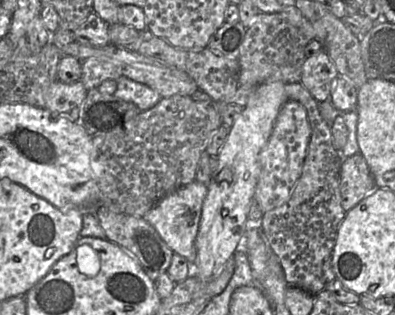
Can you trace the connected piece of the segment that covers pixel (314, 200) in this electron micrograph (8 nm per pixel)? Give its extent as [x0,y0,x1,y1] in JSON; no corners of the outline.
[261,82,346,295]

